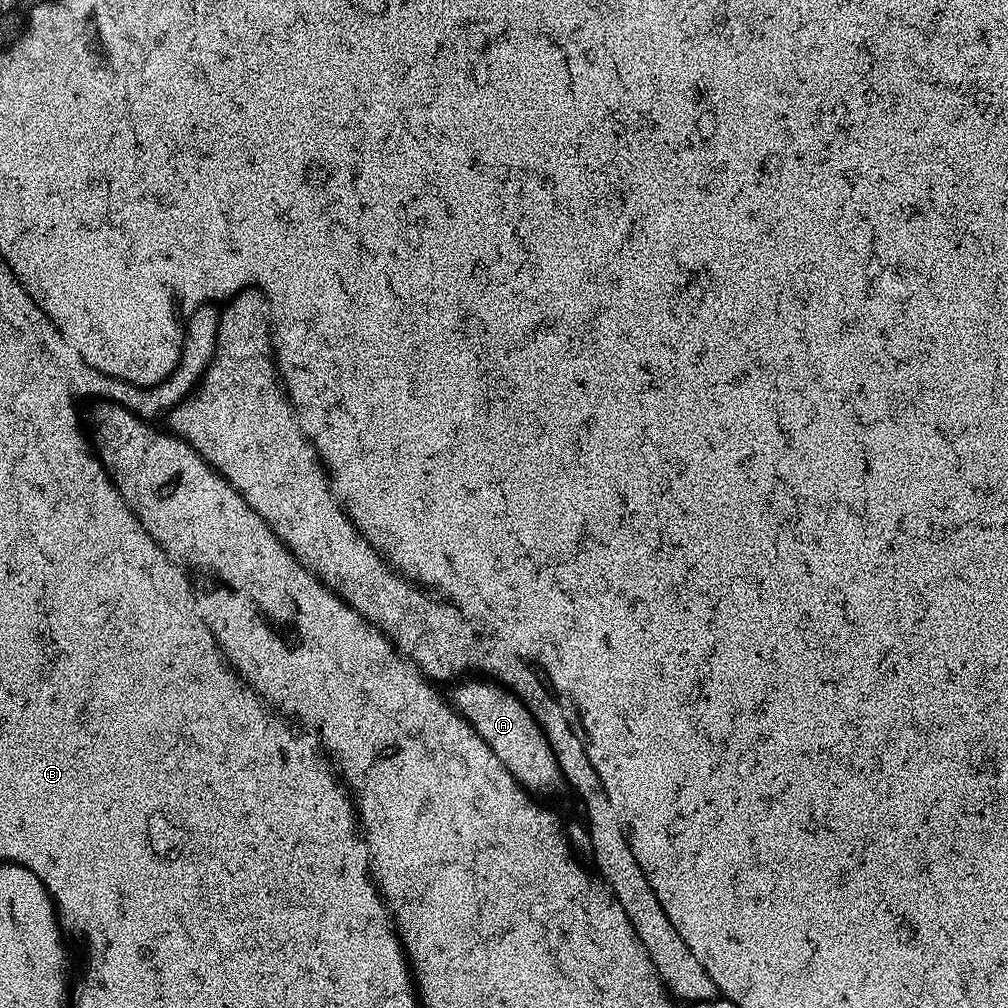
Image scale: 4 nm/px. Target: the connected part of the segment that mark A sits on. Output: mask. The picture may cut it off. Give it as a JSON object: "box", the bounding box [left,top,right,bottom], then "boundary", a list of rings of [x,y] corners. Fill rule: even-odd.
{"box":[453,677,561,794],"boundary":[[[471,677],[459,681],[453,688],[453,707],[464,720],[470,722],[472,729],[498,754],[498,762],[510,770],[512,777],[532,794],[548,792],[557,783],[561,783],[560,767],[554,758],[554,750],[550,750],[550,742],[546,742],[546,734],[542,734],[542,726],[534,722],[534,714],[526,710],[526,706],[515,694],[502,684],[488,678]]]}

